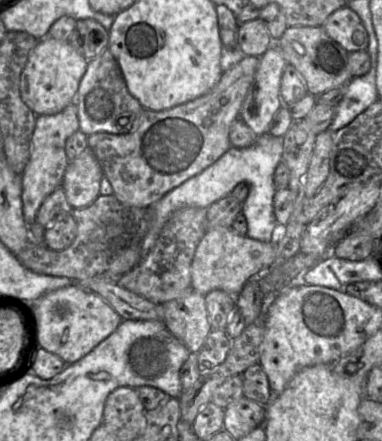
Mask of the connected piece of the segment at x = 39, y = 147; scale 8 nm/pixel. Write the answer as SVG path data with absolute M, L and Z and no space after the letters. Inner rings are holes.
M76 96L75 102L69 104L64 110L53 115L38 115L36 117L35 128L31 139L30 157L22 176L22 205L23 216L27 226L36 222L37 212L47 196L61 187L63 176L68 166L69 160L66 156L65 145L67 139L76 131L80 130L77 115Z

